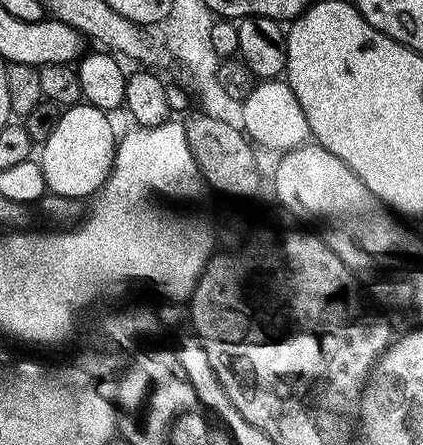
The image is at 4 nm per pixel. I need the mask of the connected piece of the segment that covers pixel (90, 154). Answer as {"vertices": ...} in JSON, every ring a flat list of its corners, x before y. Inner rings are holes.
{"vertices":[[88,104,67,106,62,109,59,124,55,124,55,132,51,132,51,136,47,136,40,147,42,150,39,161,43,168,43,176,47,180,48,193,85,200,100,190,101,185,109,178,109,173,113,171,119,141,118,131,113,131,113,122,109,118,112,117,106,111]]}

